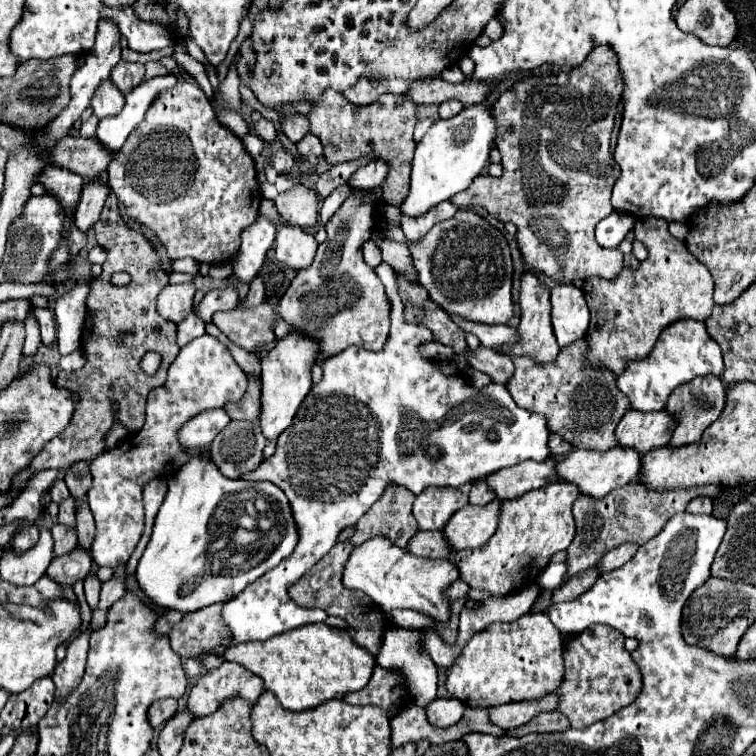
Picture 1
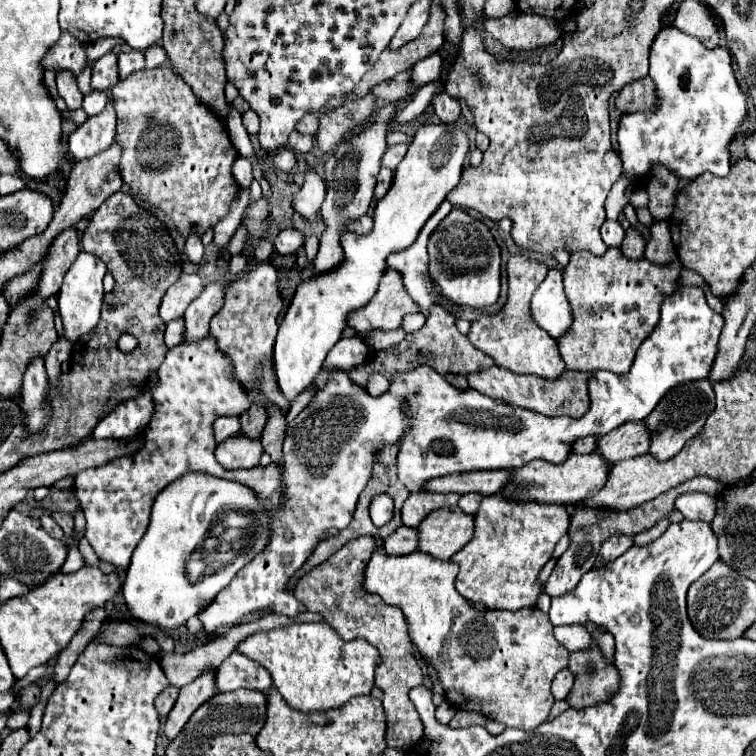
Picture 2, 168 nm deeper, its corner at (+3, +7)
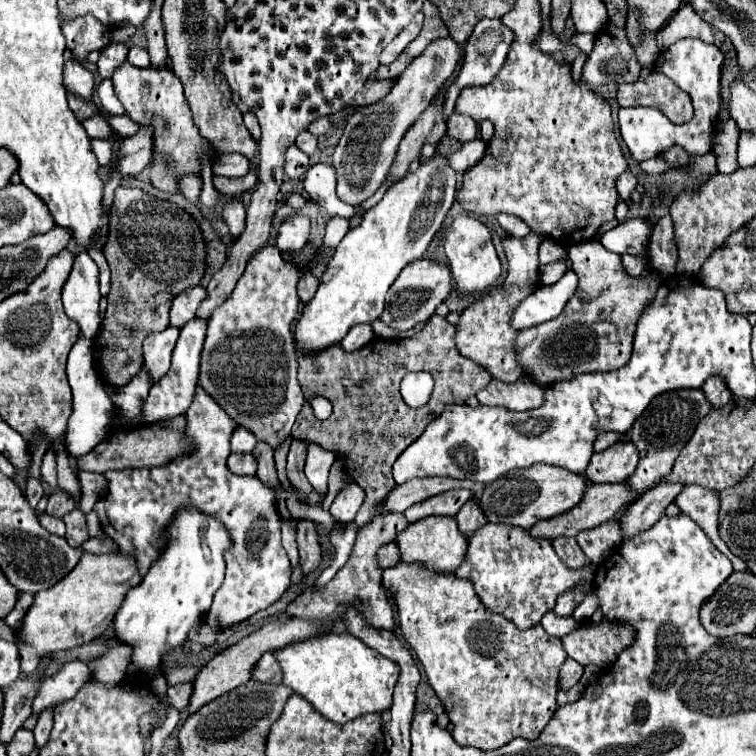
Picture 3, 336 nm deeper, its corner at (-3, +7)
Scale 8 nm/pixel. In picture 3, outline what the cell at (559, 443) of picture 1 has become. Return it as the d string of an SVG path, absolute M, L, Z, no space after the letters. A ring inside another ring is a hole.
M602 432L602 434L598 434L598 438L596 438L596 442L594 442L594 452L598 452L598 450L606 450L608 446L612 446L614 442L618 442L618 440L622 440L624 436L618 436L618 432Z

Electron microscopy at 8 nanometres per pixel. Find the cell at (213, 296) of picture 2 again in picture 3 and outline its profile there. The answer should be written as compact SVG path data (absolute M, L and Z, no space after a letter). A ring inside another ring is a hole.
M194 316L184 328L180 328L180 338L172 354L172 368L158 384L154 384L142 404L142 422L144 424L154 424L162 420L176 418L188 410L194 398L194 388L198 384L198 370L200 370L200 354L202 354L202 344L206 340L206 328L208 320Z

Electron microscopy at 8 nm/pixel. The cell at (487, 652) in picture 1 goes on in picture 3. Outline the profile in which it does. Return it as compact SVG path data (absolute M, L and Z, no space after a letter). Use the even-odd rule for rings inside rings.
M398 562L396 566L386 568L382 586L394 600L398 626L406 642L418 654L428 684L442 700L446 714L454 724L452 736L456 742L480 750L494 750L508 744L516 736L534 740L542 732L558 708L558 672L568 658L560 638L550 636L542 624L536 624L530 630L516 628L516 624L506 620L502 614L490 612L474 596L470 582L460 580L454 574L434 572L424 564Z

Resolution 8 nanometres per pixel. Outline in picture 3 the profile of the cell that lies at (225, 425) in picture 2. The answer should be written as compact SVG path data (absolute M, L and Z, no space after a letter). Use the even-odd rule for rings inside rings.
M236 426L236 430L232 432L232 438L230 438L232 452L252 452L254 444L256 444L256 436L248 428Z

